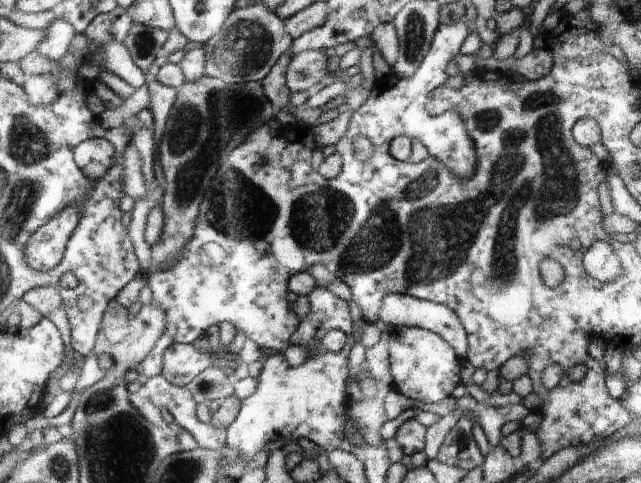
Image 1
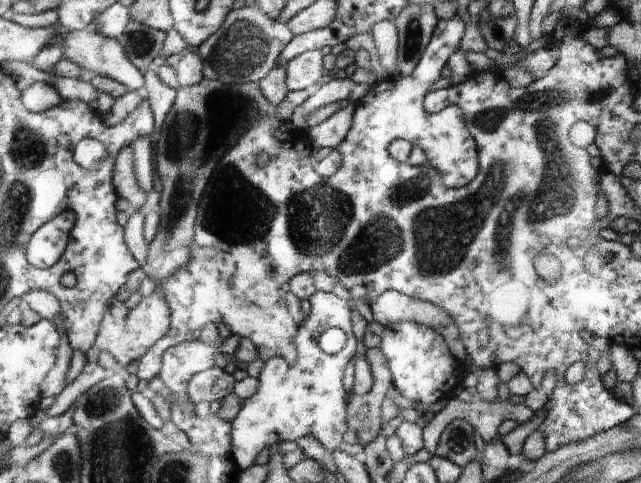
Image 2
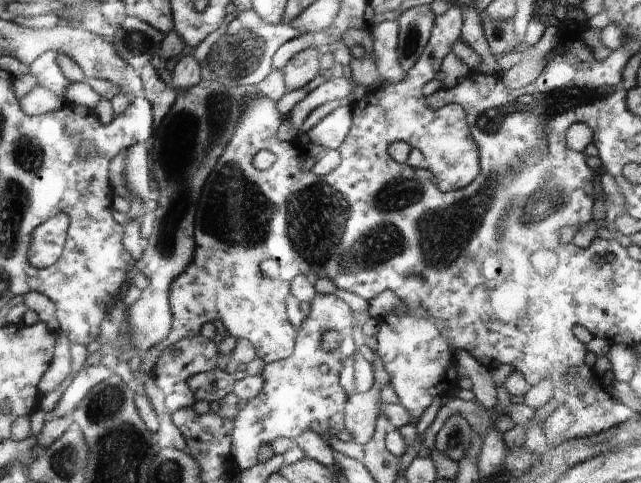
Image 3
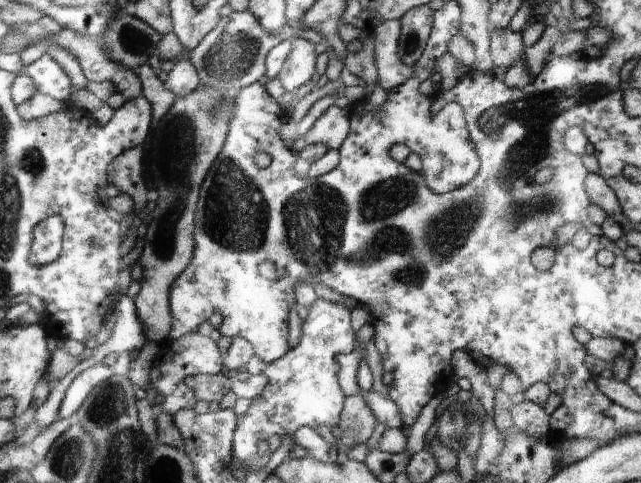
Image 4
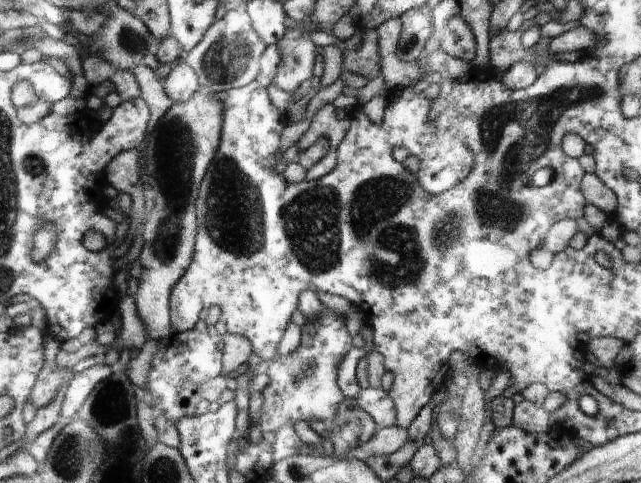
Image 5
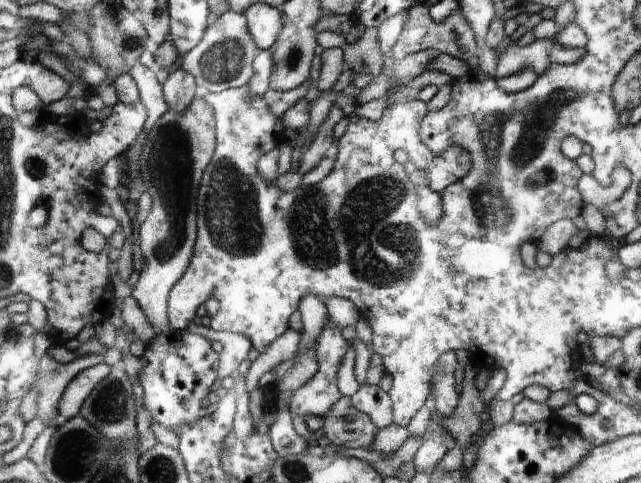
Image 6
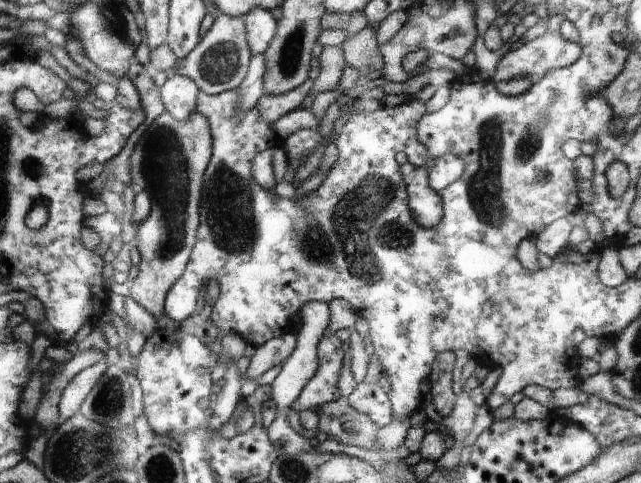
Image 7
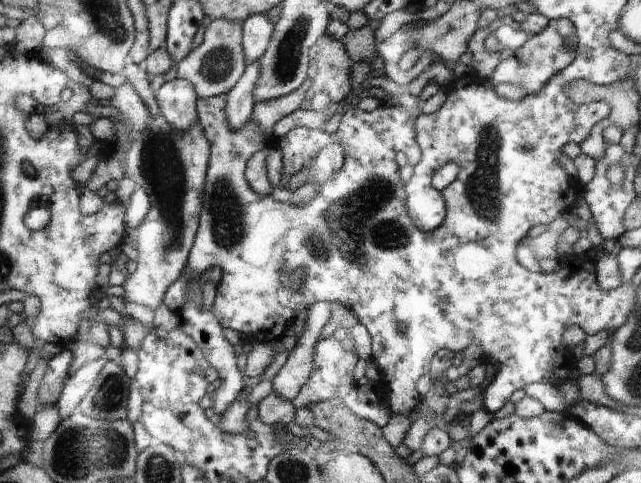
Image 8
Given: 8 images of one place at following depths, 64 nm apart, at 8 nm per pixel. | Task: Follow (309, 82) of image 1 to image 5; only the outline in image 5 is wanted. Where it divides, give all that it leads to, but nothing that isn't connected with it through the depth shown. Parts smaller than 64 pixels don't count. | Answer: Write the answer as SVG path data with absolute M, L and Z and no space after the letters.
M287 29L285 35L278 39L282 60L280 74L276 85L282 90L293 93L304 80L312 76L314 68L314 43L310 40L310 33L300 29Z

